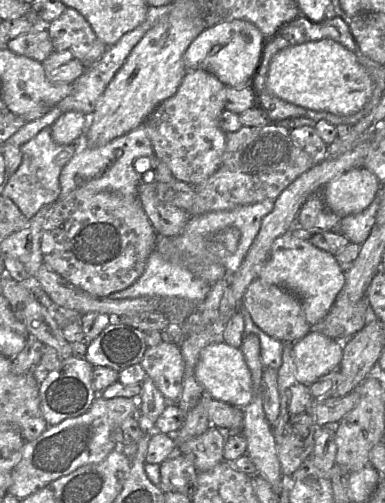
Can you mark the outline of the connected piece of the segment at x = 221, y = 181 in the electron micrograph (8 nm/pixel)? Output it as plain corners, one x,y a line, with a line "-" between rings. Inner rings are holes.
272,121
261,127
242,126
236,132
226,133
222,162
216,172
206,181
194,186
196,194
189,215
198,216
213,211
230,210
266,199
276,199
291,183
316,164
311,155
292,141
289,130
284,126

